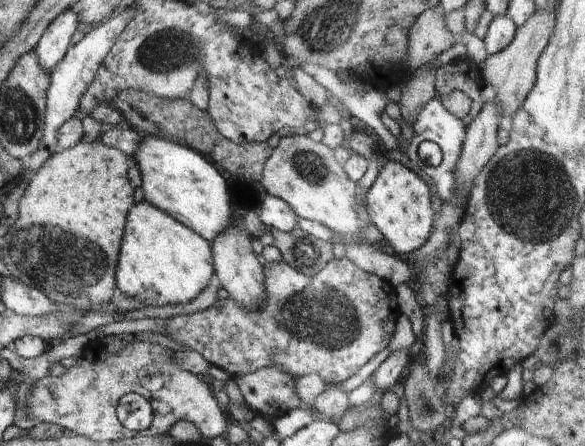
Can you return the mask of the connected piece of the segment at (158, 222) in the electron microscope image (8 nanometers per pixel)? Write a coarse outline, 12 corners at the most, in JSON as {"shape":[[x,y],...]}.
{"shape":[[148,201],[127,215],[116,287],[184,305],[216,278],[211,244]]}

